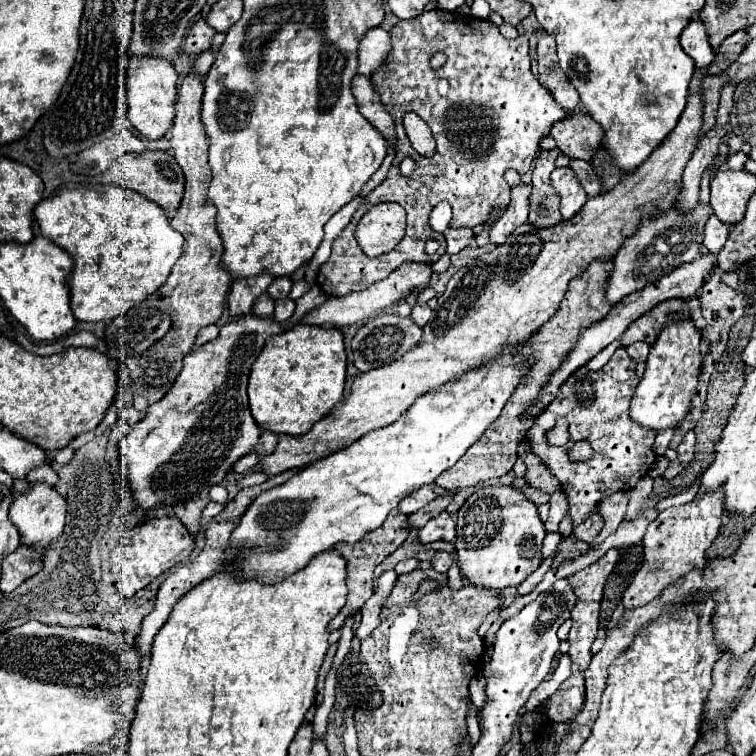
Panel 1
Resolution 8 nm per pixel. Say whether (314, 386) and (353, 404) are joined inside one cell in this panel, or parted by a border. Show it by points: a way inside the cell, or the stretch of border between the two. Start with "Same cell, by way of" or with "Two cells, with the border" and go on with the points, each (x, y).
Two cells, with the border (279, 435), (305, 435), (316, 423), (318, 423), (318, 421), (321, 421), (337, 404), (340, 404), (343, 401), (343, 399)

